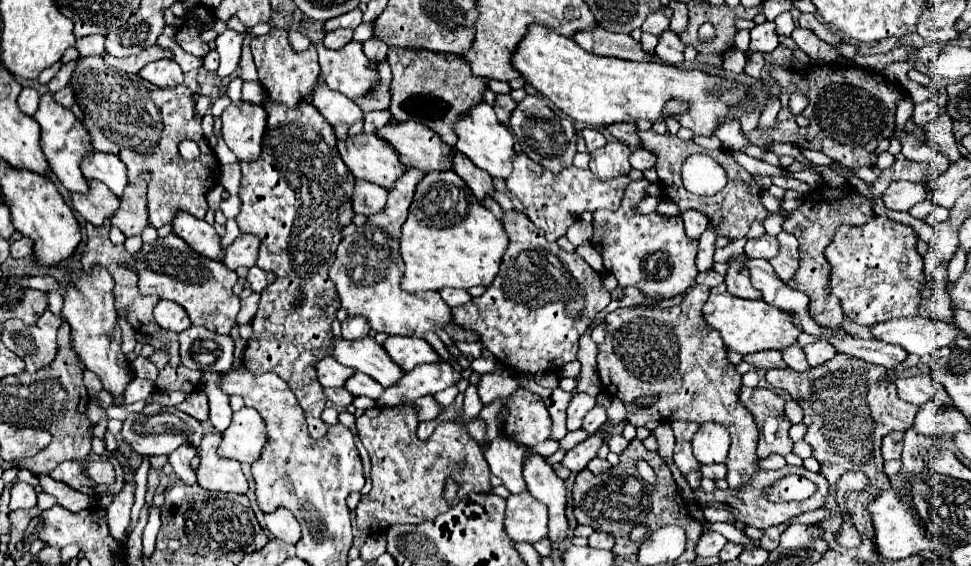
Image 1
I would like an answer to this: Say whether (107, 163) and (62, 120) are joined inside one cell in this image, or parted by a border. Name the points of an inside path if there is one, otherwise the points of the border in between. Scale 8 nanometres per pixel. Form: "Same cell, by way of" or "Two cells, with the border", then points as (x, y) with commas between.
Two cells, with the border (86, 179), (83, 176), (80, 165), (82, 163), (82, 159), (84, 157), (87, 157), (87, 154), (90, 153), (90, 151), (94, 151)

